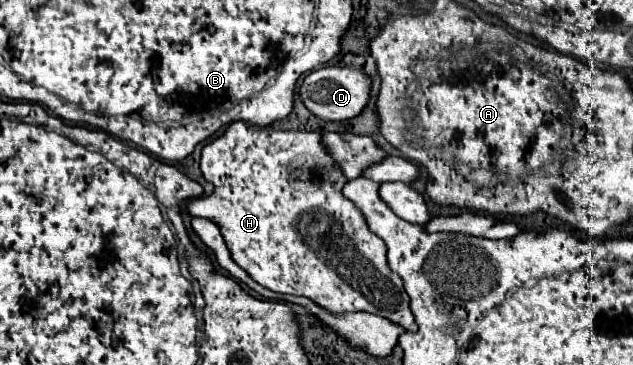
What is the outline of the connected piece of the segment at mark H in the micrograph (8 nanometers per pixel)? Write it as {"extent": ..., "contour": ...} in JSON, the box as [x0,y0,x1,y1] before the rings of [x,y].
{"extent":[189,122,417,332],"contour":[[[233,122],[229,124],[229,128],[215,140],[207,142],[203,146],[201,152],[201,172],[205,176],[205,180],[215,184],[215,192],[207,198],[199,198],[199,200],[191,200],[189,202],[189,214],[191,216],[201,216],[201,218],[211,218],[213,222],[217,222],[221,226],[221,234],[225,236],[225,242],[231,250],[233,260],[245,268],[249,272],[251,278],[255,278],[261,286],[275,290],[275,292],[283,292],[283,294],[295,294],[295,296],[307,296],[311,300],[315,300],[317,304],[321,304],[323,308],[327,308],[329,312],[351,312],[351,310],[365,310],[371,314],[379,314],[383,318],[389,318],[401,326],[405,326],[405,330],[417,332],[417,322],[413,312],[409,310],[409,298],[405,294],[403,282],[397,274],[391,272],[391,268],[387,266],[387,258],[385,258],[385,242],[373,234],[363,216],[359,214],[357,208],[353,208],[353,202],[349,202],[343,194],[341,188],[345,184],[345,176],[333,166],[333,160],[329,158],[329,154],[325,152],[325,148],[321,146],[321,134],[319,132],[297,130],[297,131],[283,131],[274,130],[270,128],[260,128],[243,124],[243,122]]]}

